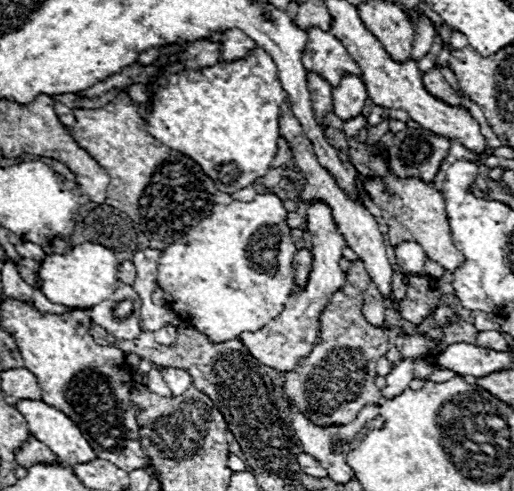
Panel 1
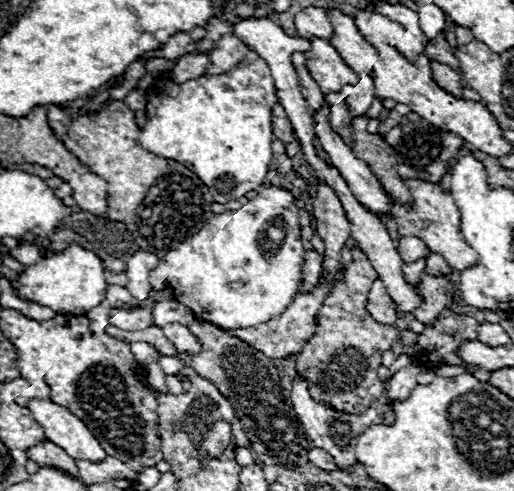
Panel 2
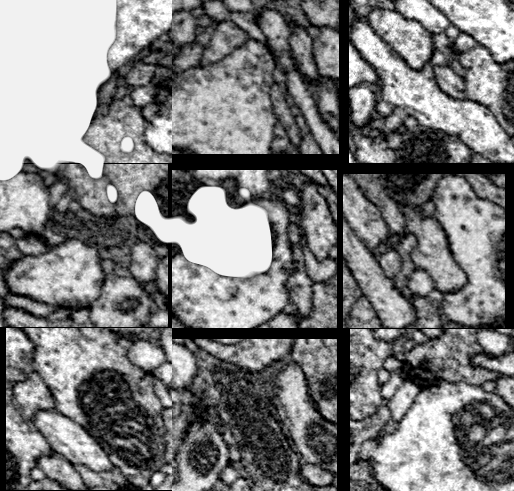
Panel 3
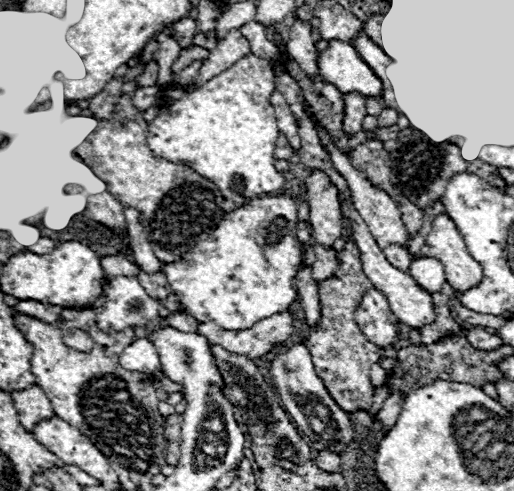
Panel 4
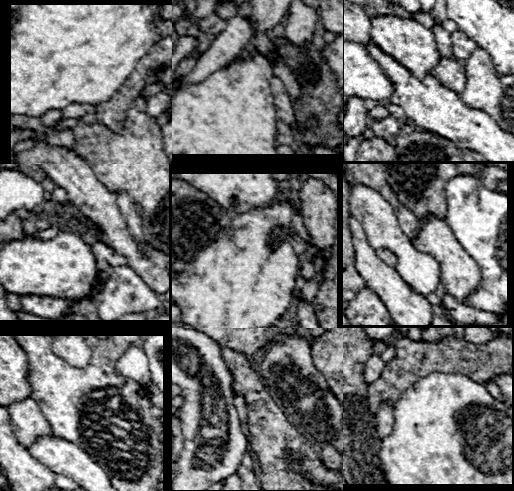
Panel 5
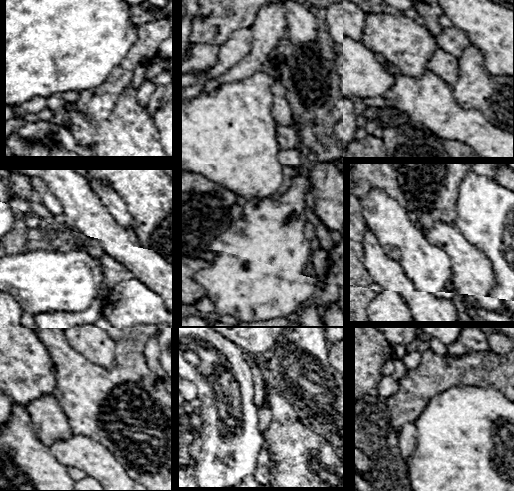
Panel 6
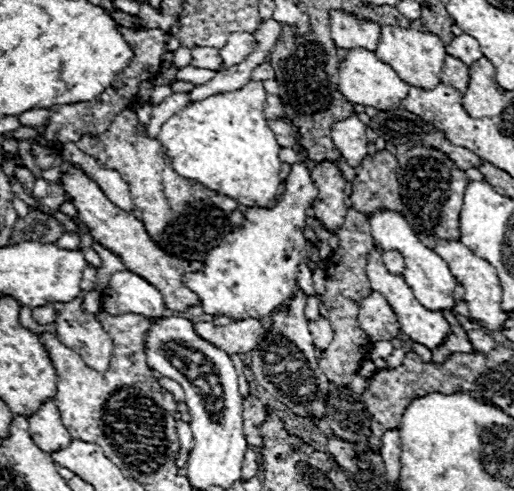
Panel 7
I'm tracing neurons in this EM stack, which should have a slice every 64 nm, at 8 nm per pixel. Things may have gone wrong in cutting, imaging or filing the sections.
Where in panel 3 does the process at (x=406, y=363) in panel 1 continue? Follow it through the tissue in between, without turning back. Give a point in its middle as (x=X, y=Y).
(x=403, y=398)

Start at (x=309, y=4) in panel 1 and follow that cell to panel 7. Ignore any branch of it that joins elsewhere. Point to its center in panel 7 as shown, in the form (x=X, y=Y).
(x=348, y=31)

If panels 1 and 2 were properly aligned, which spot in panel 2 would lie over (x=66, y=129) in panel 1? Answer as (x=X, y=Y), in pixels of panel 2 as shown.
(x=60, y=135)

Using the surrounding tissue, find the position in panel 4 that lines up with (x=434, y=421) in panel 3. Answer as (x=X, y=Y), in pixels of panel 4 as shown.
(x=428, y=420)

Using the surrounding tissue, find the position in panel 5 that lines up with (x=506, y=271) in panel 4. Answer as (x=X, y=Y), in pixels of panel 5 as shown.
(x=498, y=268)

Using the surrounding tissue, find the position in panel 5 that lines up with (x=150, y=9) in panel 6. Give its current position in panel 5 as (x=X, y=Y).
(x=161, y=24)

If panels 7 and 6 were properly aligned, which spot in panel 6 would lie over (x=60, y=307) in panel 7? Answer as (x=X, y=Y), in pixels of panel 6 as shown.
(x=67, y=314)

